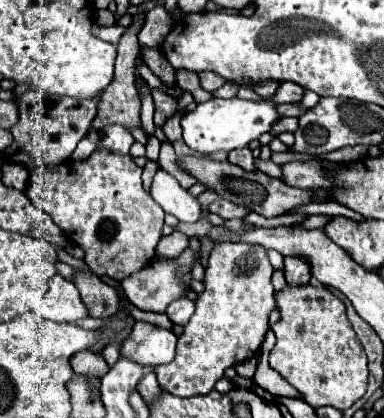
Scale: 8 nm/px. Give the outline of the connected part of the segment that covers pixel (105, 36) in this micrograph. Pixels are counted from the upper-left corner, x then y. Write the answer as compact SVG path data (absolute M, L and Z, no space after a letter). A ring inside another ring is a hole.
M96 22L92 24L93 35L113 45L117 45L119 43L119 40L126 29L126 27L117 24L110 27L99 26Z

